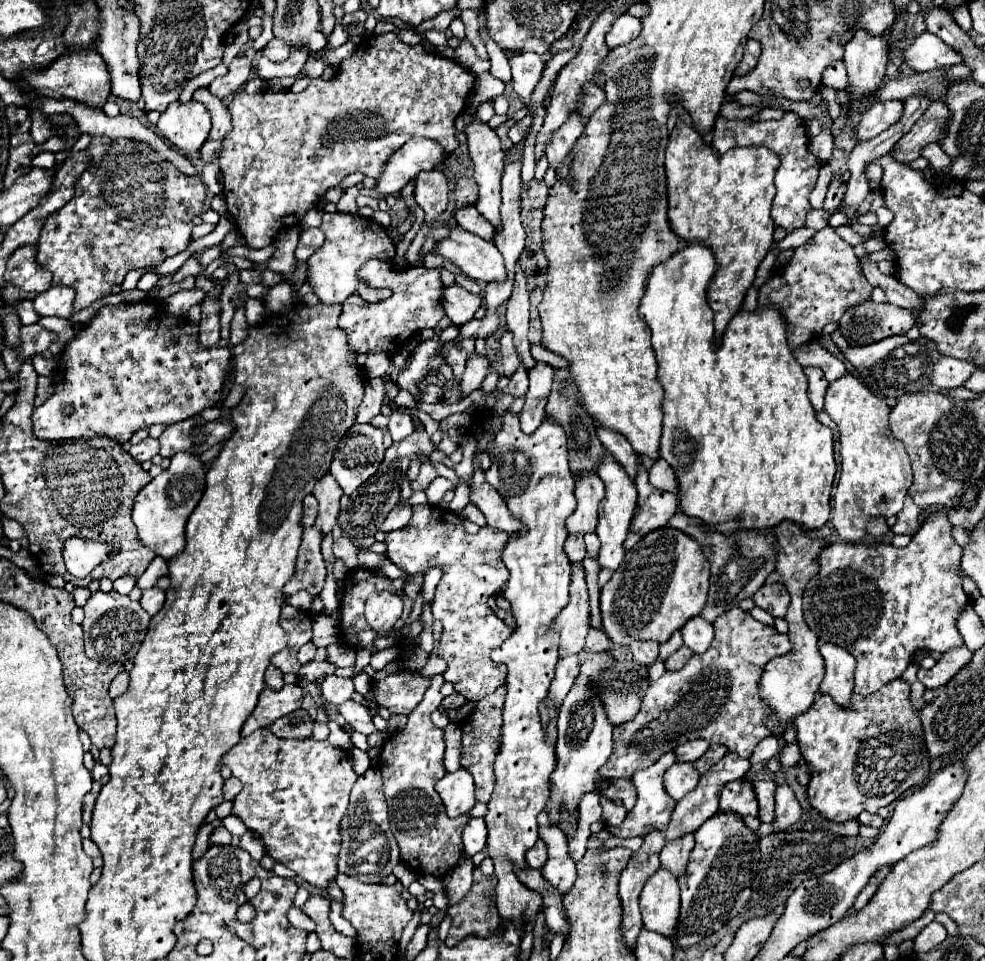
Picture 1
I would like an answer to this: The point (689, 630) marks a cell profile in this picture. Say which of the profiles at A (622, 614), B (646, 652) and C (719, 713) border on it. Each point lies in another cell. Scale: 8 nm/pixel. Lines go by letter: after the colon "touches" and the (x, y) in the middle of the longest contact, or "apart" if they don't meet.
A: touches (687, 621)
B: apart
C: touches (710, 643)

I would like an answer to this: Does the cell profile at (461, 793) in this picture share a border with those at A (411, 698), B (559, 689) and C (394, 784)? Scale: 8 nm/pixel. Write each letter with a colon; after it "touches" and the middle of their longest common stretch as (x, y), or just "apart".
A: apart
B: apart
C: touches (443, 802)

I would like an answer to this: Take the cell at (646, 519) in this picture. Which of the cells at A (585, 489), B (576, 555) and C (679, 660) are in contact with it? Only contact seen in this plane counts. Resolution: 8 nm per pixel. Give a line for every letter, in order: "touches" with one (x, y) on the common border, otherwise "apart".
A: apart
B: apart
C: apart

